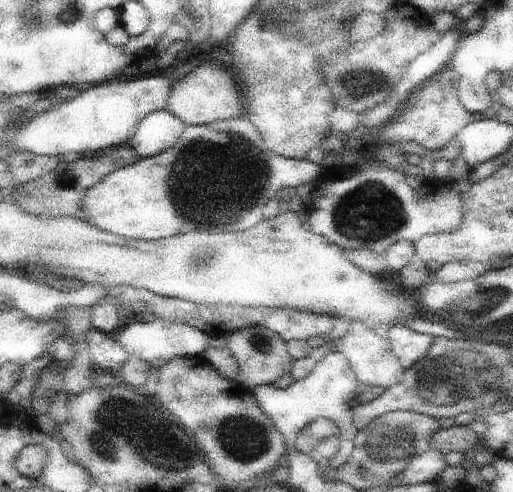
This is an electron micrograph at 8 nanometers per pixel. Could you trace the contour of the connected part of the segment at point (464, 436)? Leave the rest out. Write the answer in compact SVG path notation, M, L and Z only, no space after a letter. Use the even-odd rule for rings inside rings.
M457 425L438 430L432 438L432 446L446 455L453 451L468 453L476 446L478 439L478 434L469 425Z

